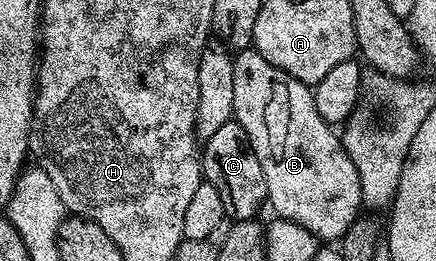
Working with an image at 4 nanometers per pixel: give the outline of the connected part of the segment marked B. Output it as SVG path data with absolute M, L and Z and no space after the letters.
M253 47L241 50L234 57L234 74L233 120L238 121L240 127L244 127L252 143L252 151L256 151L260 167L264 167L269 208L274 208L278 212L275 214L281 220L304 227L319 242L337 242L344 235L344 231L352 227L363 208L360 175L346 153L346 148L342 146L341 136L324 119L320 119L313 88L280 71L280 67L268 63L268 59L264 59L264 55L260 55Z

